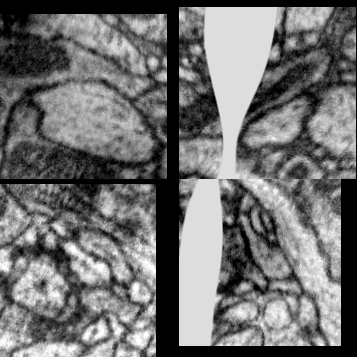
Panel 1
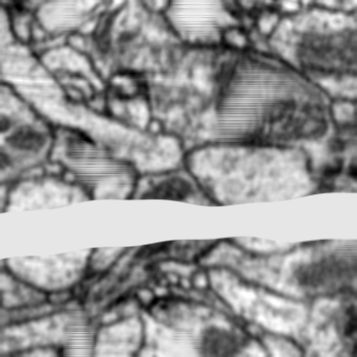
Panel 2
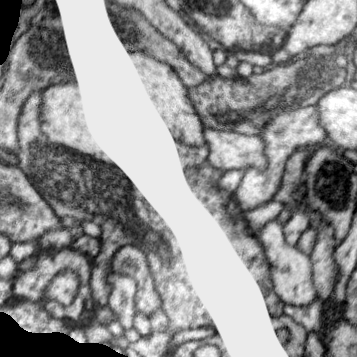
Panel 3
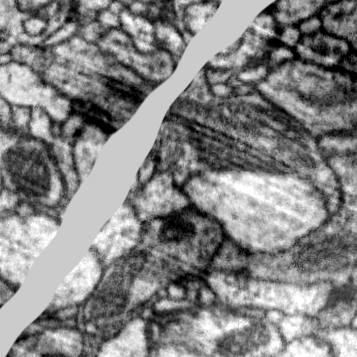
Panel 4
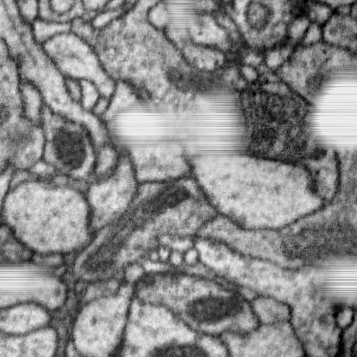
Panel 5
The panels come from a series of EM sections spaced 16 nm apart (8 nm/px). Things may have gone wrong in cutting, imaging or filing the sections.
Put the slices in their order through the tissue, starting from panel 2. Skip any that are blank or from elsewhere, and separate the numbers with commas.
2, 1, 5, 3, 4

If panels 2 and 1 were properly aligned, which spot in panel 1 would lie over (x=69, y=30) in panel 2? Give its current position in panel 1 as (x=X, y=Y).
(x=264, y=291)

